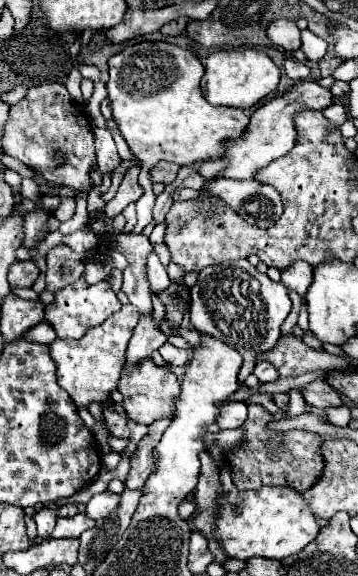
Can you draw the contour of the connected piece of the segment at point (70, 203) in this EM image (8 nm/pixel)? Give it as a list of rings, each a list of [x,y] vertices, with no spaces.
[[[65,198],[63,204],[55,210],[55,218],[61,220],[61,222],[69,220],[73,214],[75,214],[75,200],[73,198]]]

